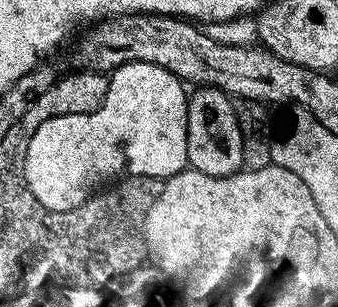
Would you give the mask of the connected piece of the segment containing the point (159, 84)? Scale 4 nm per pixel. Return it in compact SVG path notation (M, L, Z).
M151 63L120 65L109 72L108 78L110 80L108 93L100 109L83 115L52 117L39 125L28 145L28 157L24 165L26 184L28 189L32 189L36 201L44 205L44 209L53 211L76 209L76 205L89 199L115 177L143 175L165 181L176 173L187 170L188 91L182 80L168 73L168 69L160 69L160 65Z

